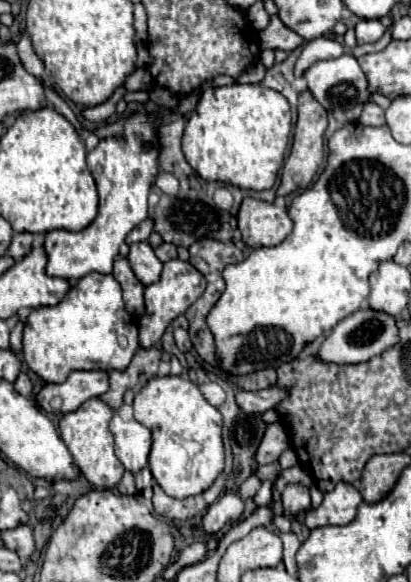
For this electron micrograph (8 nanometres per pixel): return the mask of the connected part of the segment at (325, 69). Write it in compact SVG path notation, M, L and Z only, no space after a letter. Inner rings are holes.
M343 55L339 59L329 59L329 61L319 61L313 63L309 69L303 71L303 79L307 81L307 89L311 91L311 95L327 109L327 111L335 111L335 109L353 109L357 103L363 103L371 97L369 89L367 89L367 79L357 63L357 59L353 55Z

